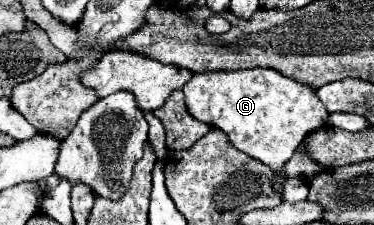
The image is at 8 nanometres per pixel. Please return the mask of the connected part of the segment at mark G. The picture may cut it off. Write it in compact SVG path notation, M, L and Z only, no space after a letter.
M271 68L193 74L183 86L183 94L193 118L223 130L235 148L265 162L275 172L293 156L307 132L325 126L329 116L313 88Z

